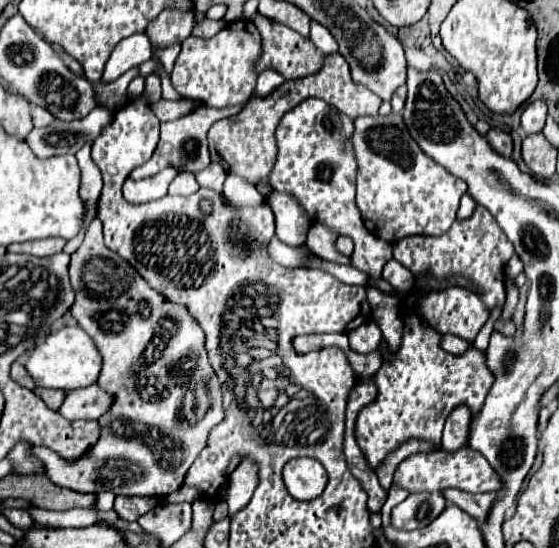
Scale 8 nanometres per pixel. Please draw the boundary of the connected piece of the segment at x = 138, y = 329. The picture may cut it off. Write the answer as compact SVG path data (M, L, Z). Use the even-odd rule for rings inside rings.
M95 215L87 227L85 239L81 247L71 255L69 275L71 285L75 289L75 303L71 309L73 319L81 325L81 329L97 343L103 357L103 371L99 375L99 385L107 393L115 397L113 409L101 417L101 439L89 453L75 461L73 465L65 465L55 453L49 453L46 447L34 447L31 455L41 461L45 469L45 477L53 485L61 485L79 493L95 493L95 491L111 491L121 495L155 495L165 497L171 491L177 491L185 479L187 469L207 445L207 437L215 425L219 425L225 417L223 409L223 389L217 383L217 375L209 363L205 349L205 333L187 311L187 307L167 301L161 293L157 293L149 283L117 253L105 247L101 221ZM187 395L207 395L207 405L203 409L193 401L187 405Z

